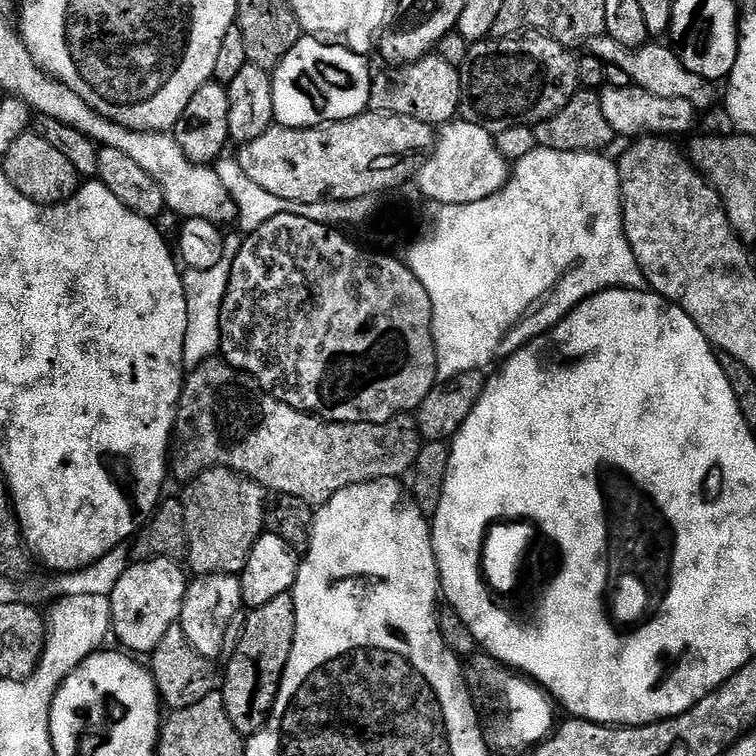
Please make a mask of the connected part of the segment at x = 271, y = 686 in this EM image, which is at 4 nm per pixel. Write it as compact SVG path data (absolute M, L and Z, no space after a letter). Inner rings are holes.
M285 594L278 600L266 602L266 606L251 609L247 615L248 625L245 626L244 630L242 629L242 636L245 641L249 640L250 643L256 644L256 648L249 650L249 657L244 655L239 657L238 663L240 662L240 665L229 674L228 689L225 690L224 697L222 697L224 711L227 712L228 719L233 722L250 719L252 708L256 712L267 713L269 711L270 697L278 684L277 674L284 671L294 638L295 606L292 604L291 595ZM251 659L257 659L256 668L264 675L264 681L261 682L260 689L257 690L256 697L253 700L252 683L256 680L256 672L254 669L248 668L252 664Z

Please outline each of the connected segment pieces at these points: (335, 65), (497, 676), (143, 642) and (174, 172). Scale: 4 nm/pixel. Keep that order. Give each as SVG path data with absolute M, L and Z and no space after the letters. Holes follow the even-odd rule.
M309 38L307 42L297 42L294 44L293 49L281 57L279 64L270 73L272 81L272 108L270 111L271 117L275 123L282 128L314 128L317 124L329 124L330 122L338 122L339 120L353 120L356 116L364 115L366 109L369 107L372 99L372 81L374 79L374 72L368 69L367 59L363 55L352 52L348 48L343 48L340 45L333 47L321 46L315 38Z
M482 652L479 655L473 655L467 661L464 677L468 687L479 699L496 696L492 700L492 712L486 716L485 724L482 726L483 741L493 754L508 751L527 753L529 748L526 747L526 742L532 743L533 746L539 745L542 742L542 734L546 734L544 730L554 728L557 723L557 709L543 688L521 678L519 673L487 653ZM506 710L508 717L502 720Z
M152 559L143 564L133 563L122 574L121 580L117 583L111 595L112 628L114 629L115 638L117 636L125 644L125 646L123 645L125 649L133 648L133 650L128 650L133 653L144 652L144 654L151 654L160 645L164 635L179 621L180 607L184 604L186 591L186 579L184 580L183 574L180 573L180 568L179 563L171 560Z
M133 133L122 147L128 156L134 158L154 178L165 194L165 205L170 212L172 210L182 214L183 219L202 218L217 224L224 224L231 216L231 220L233 219L233 199L220 182L215 169L186 158L173 133Z

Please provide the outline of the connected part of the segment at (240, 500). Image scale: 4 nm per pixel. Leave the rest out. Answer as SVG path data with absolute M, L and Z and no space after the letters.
M222 467L200 473L185 488L188 489L182 493L182 501L187 524L187 566L193 568L196 576L210 576L216 570L234 570L237 574L243 573L248 562L242 560L247 560L246 550L252 550L250 542L256 542L260 533L266 528L265 489L255 480Z

